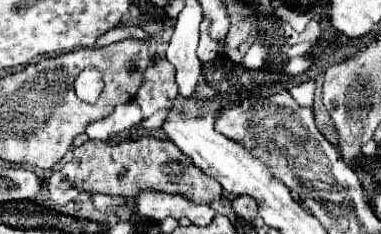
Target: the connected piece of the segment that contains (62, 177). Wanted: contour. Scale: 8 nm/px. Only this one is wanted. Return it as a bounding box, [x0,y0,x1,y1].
[47,137,221,205]

